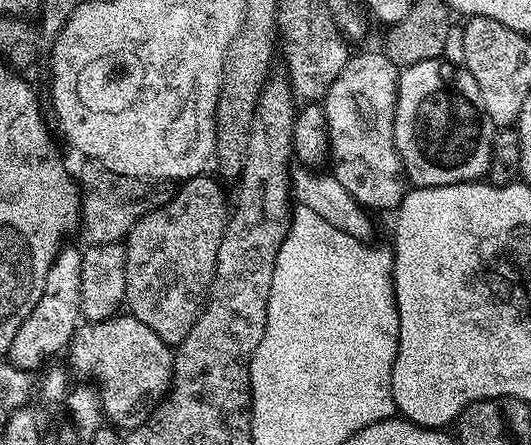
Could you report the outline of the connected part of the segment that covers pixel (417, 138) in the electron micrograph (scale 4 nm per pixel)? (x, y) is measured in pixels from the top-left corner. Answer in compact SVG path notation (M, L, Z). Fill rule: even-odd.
M445 57L401 68L394 140L406 178L414 187L439 187L481 180L489 172L496 128L484 109L476 77Z

